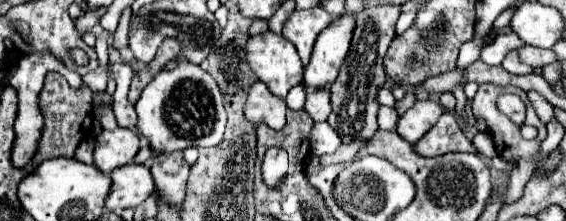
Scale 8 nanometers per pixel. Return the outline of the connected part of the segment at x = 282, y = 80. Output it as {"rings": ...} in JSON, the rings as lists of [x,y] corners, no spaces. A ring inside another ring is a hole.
{"rings":[[[272,31],[248,39],[248,63],[256,77],[278,97],[286,97],[288,89],[302,83],[304,67],[294,45]]]}

